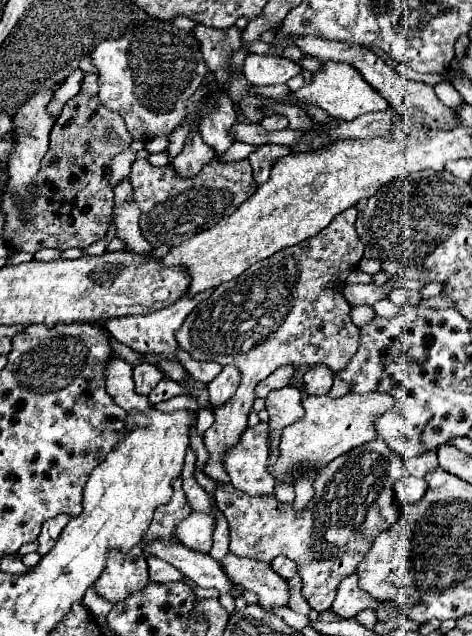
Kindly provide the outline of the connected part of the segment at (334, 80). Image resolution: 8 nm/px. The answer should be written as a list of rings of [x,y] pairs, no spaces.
[[[330,60],[324,64],[322,72],[314,74],[312,84],[304,84],[298,92],[294,92],[294,96],[302,102],[306,100],[310,104],[320,106],[332,118],[342,118],[342,120],[354,120],[362,114],[384,112],[388,108],[388,102],[372,86],[368,86],[368,82],[362,78],[362,74],[356,68],[340,62],[330,62]]]

